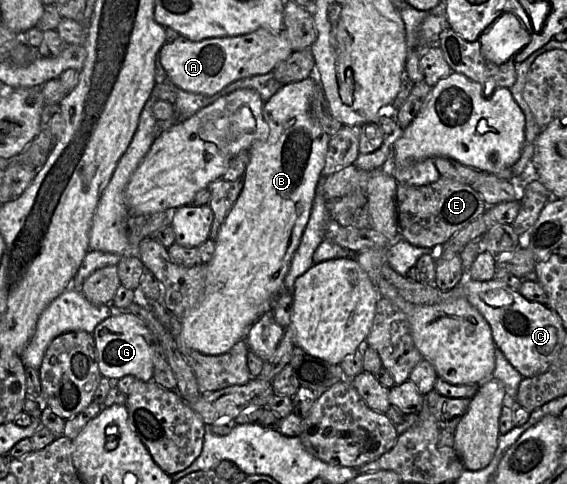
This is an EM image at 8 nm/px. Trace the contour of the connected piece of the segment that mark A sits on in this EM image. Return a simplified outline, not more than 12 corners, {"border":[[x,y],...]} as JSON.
{"border":[[285,28],[201,41],[180,35],[159,59],[176,87],[210,96],[273,71]]}

